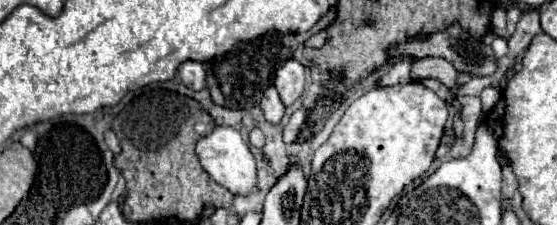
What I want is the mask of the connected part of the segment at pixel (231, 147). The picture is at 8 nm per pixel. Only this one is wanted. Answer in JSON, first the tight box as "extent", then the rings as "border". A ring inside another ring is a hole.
{"extent":[196,126,256,196],"border":[[[216,126],[212,134],[198,140],[196,154],[200,158],[202,168],[220,186],[224,186],[228,192],[232,192],[234,196],[248,196],[254,190],[254,184],[256,184],[256,160],[254,160],[250,148],[246,146],[246,142],[242,140],[238,130],[226,128],[226,126]]]}

